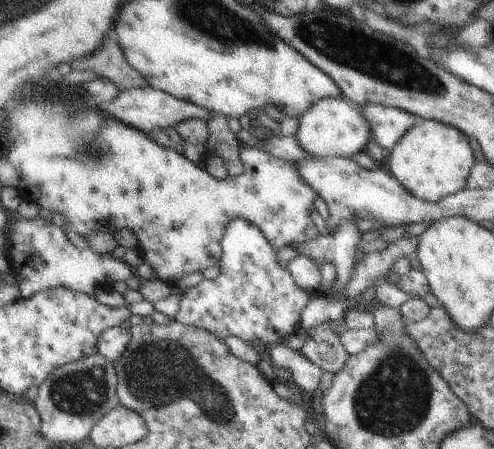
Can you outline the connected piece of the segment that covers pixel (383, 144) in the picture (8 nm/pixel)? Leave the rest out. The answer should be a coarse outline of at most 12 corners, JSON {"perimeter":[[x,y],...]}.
{"perimeter":[[369,103],[360,110],[372,138],[390,152],[419,118],[402,108]]}

